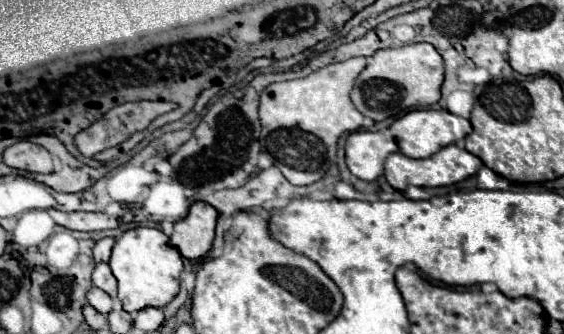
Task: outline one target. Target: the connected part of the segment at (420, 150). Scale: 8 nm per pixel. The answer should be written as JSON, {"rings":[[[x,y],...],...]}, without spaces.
{"rings":[[[413,110],[413,112],[407,112],[399,120],[395,120],[389,130],[395,136],[395,142],[399,144],[399,150],[409,158],[429,158],[435,152],[439,152],[441,148],[445,148],[449,144],[457,144],[469,132],[467,120],[463,120],[461,116],[455,116],[447,110]]]}

